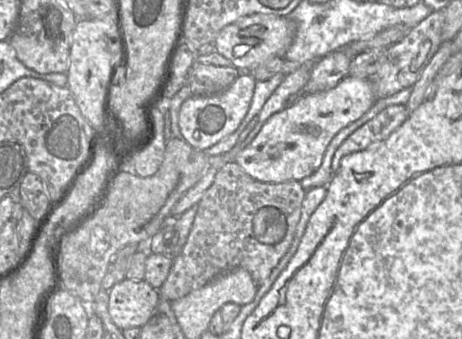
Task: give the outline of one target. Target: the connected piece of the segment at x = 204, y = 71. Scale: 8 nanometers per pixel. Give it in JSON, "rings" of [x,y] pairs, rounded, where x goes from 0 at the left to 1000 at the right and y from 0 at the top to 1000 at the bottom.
{"rings":[[[422,186],[409,212],[405,254],[418,286],[452,286],[487,268],[522,209],[511,201]]]}

